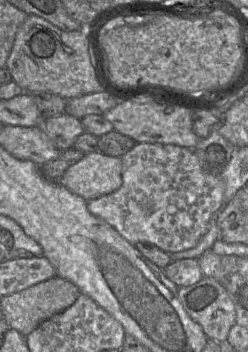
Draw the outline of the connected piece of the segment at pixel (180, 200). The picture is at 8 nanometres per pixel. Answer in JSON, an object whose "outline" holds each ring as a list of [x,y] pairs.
{"outline":[[[136,143],[128,152],[121,157],[122,160],[122,184],[114,192],[102,195],[100,197],[87,200],[87,209],[89,212],[107,222],[112,226],[125,240],[135,245],[138,242],[152,243],[166,253],[174,254],[180,251],[195,247],[200,239],[208,230],[212,217],[223,207],[224,181],[221,176],[211,175],[203,170],[199,159],[194,151],[189,148],[176,146],[173,144],[161,143]]]}

